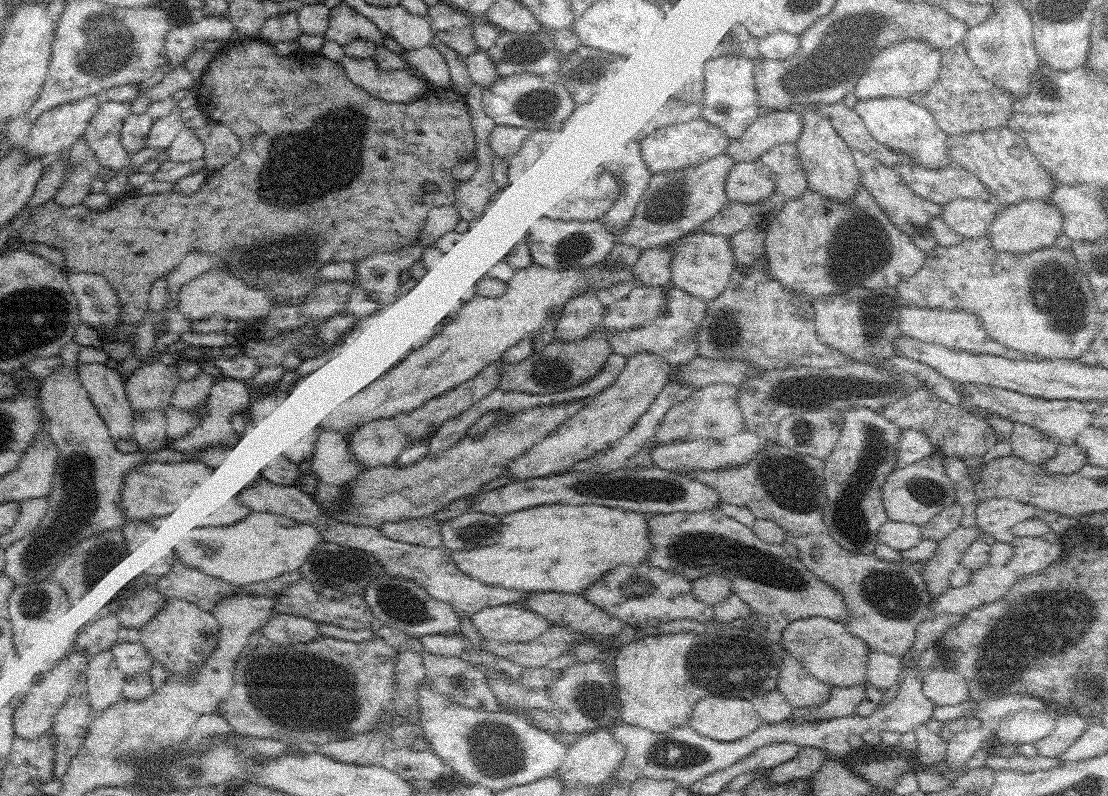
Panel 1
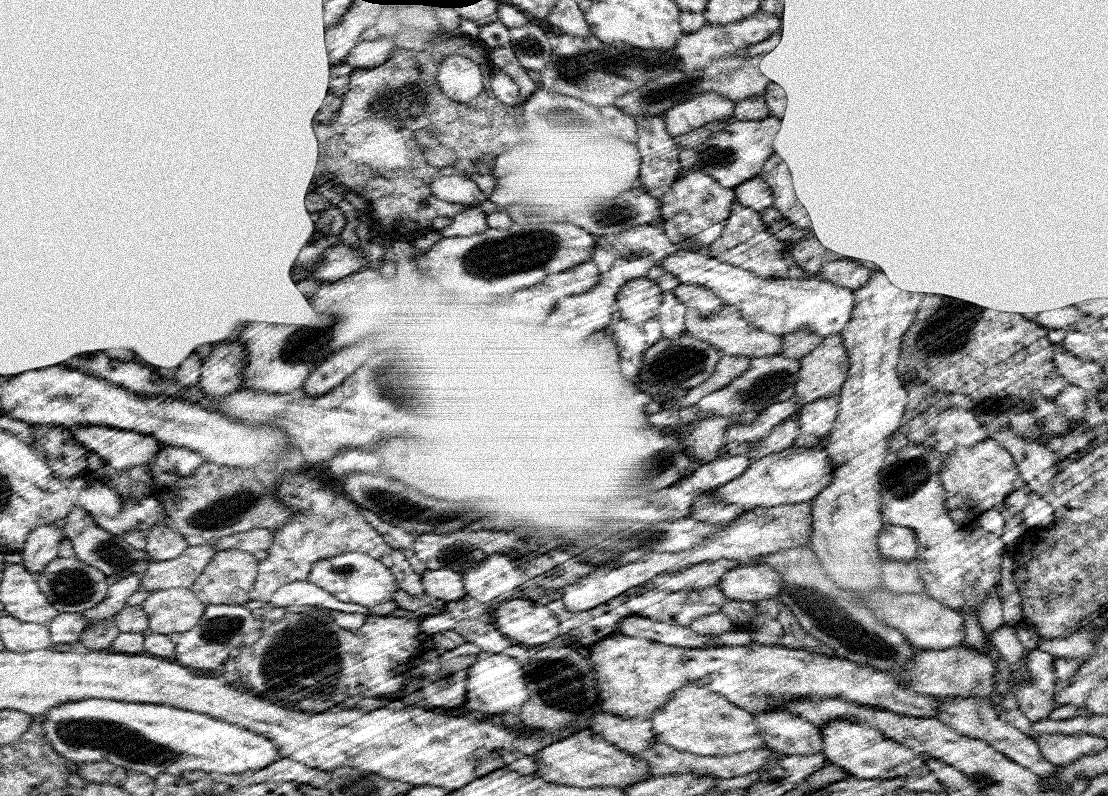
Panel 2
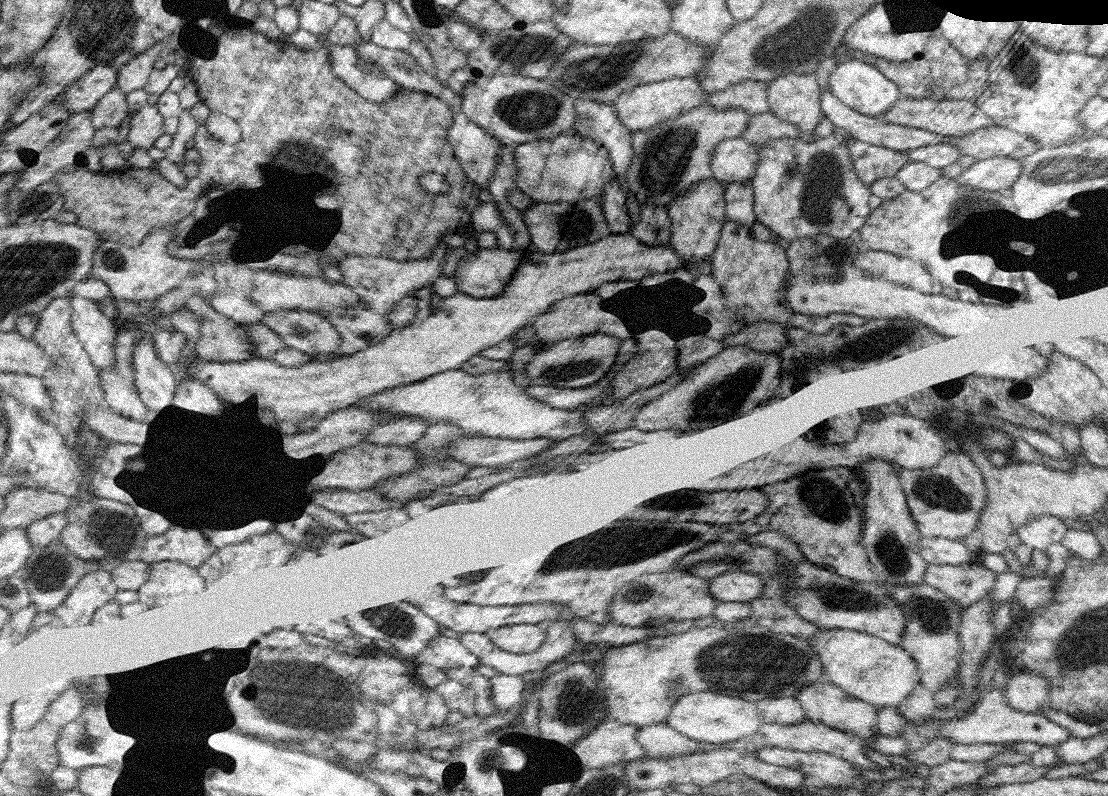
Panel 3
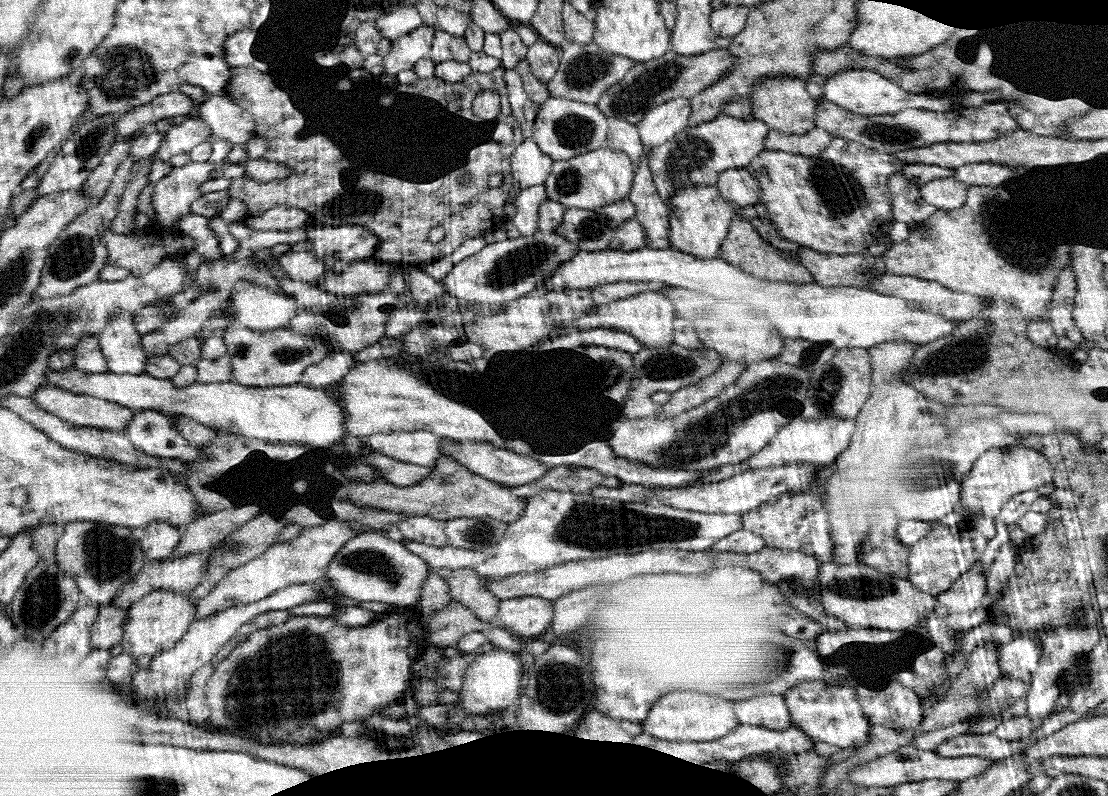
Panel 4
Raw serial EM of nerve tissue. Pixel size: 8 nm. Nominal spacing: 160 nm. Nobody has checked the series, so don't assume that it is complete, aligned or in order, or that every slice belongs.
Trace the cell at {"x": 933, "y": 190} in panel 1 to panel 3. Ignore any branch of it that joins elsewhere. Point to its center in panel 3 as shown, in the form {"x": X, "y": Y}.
{"x": 939, "y": 155}

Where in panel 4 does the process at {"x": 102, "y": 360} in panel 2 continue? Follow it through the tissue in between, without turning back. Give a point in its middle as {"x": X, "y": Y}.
{"x": 451, "y": 399}

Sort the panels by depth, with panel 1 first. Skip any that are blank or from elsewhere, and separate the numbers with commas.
1, 3, 4, 2

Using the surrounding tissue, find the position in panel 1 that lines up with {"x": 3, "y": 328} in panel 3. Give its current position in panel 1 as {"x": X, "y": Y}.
{"x": 11, "y": 371}

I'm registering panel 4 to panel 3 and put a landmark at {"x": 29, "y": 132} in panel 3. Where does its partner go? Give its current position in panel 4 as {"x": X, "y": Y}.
{"x": 43, "y": 184}

